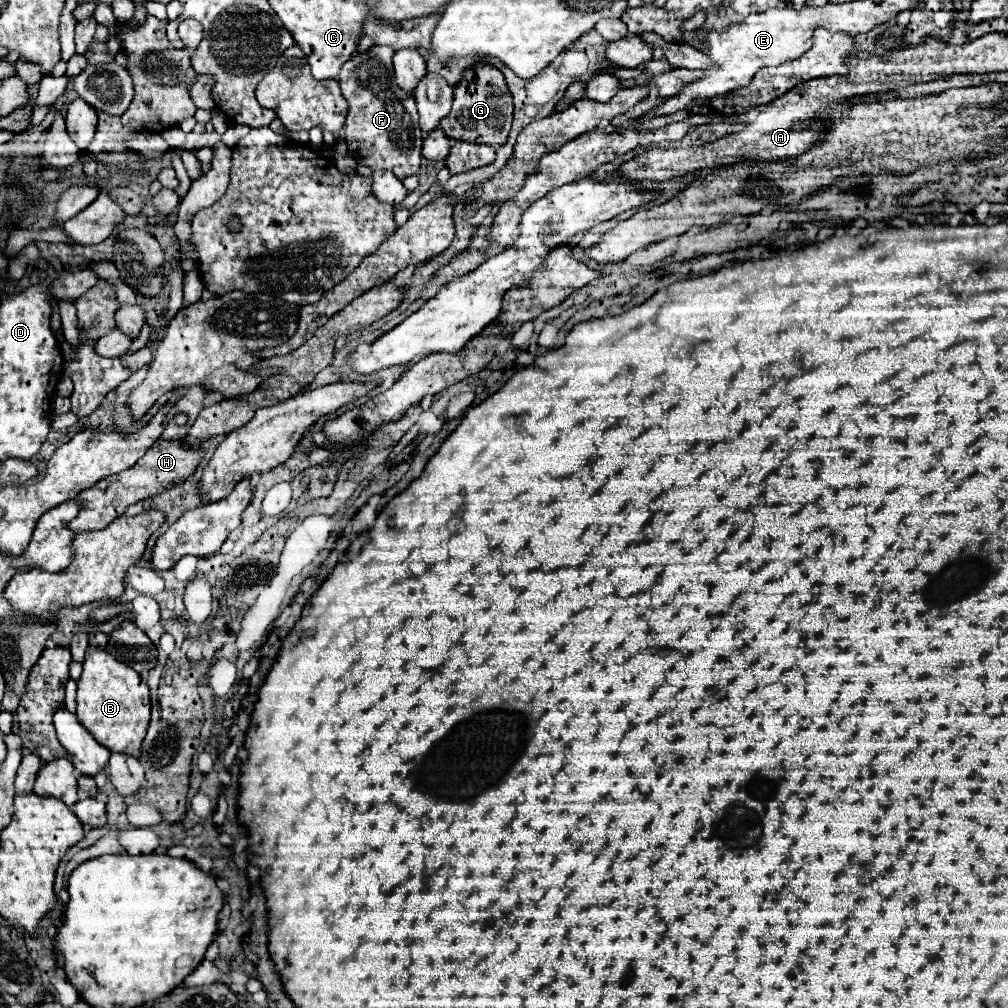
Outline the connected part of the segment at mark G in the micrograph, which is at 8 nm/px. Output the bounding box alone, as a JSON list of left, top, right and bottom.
[441,62,513,146]

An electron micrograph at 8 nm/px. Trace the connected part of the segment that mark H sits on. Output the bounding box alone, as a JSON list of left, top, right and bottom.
[69,414,203,532]

